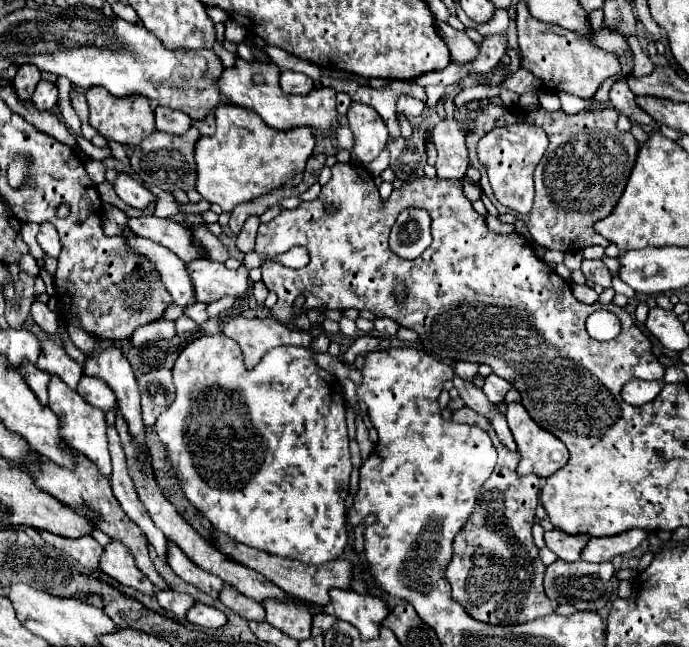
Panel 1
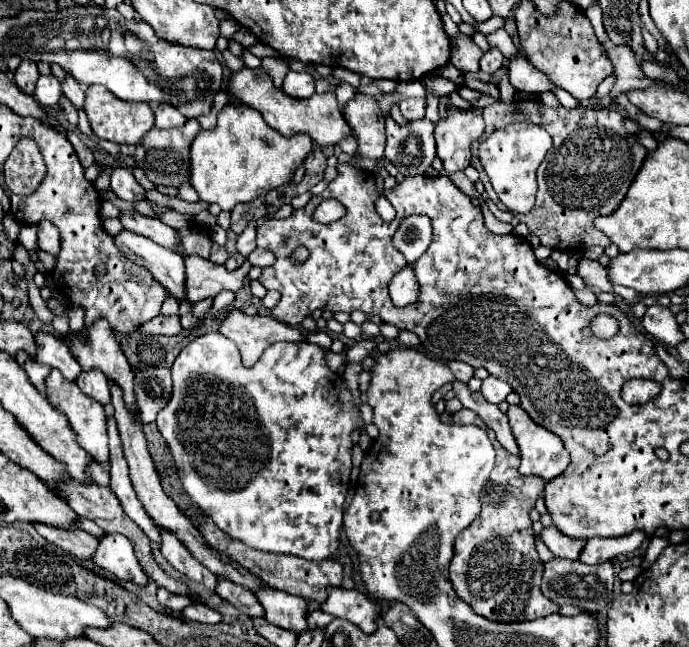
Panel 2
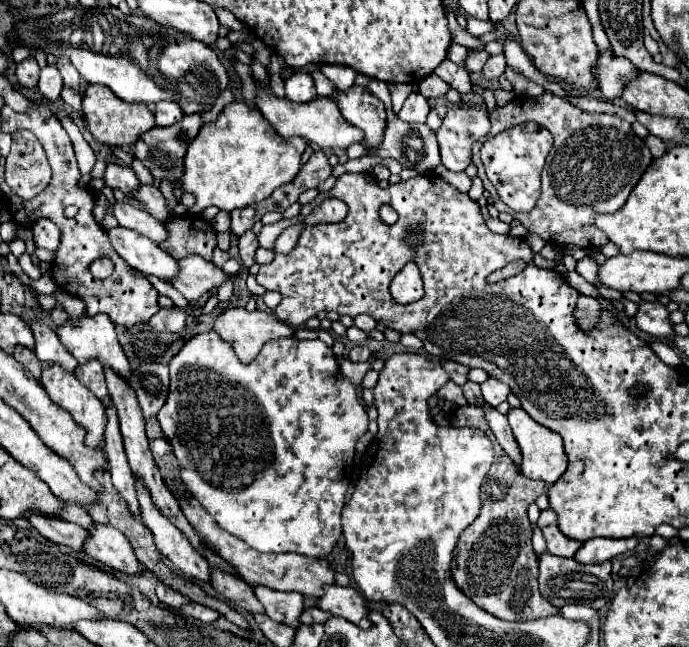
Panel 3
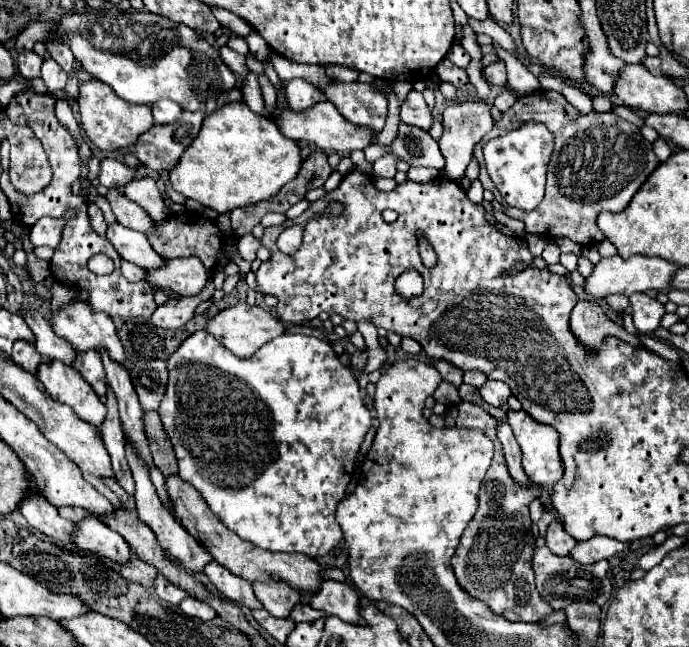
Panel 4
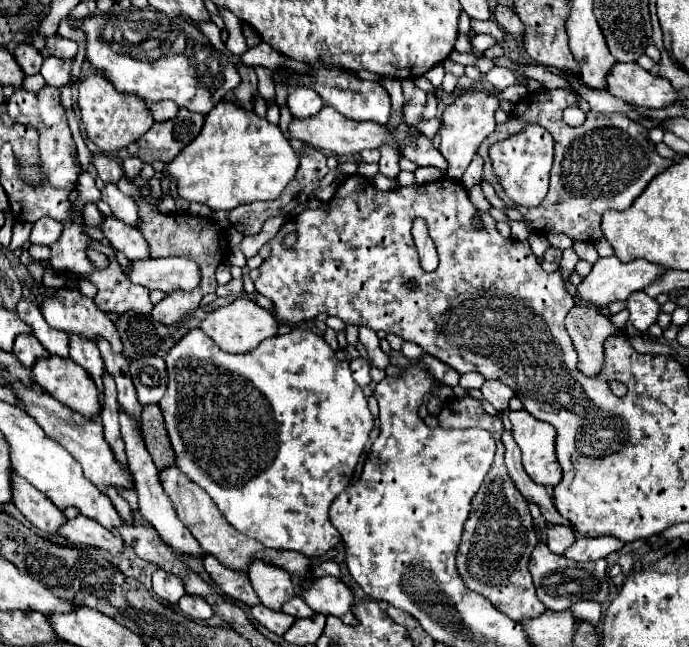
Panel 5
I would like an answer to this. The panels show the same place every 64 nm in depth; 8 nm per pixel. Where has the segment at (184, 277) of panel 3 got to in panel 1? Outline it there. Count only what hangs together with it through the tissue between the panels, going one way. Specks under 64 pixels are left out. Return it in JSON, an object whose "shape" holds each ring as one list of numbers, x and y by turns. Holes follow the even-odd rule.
{"shape":[[194,260,188,264,188,272,194,282,196,300,204,304,212,304,224,296,238,298,248,290,246,266,228,270,224,264,212,260]]}

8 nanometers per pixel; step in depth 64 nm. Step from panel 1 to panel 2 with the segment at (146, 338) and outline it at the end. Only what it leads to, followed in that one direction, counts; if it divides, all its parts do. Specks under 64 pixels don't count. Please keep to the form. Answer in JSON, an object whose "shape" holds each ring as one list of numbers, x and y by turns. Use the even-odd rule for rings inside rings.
{"shape":[[156,316,140,326,138,332,144,332,146,336,176,336,180,332,180,320,178,316]]}

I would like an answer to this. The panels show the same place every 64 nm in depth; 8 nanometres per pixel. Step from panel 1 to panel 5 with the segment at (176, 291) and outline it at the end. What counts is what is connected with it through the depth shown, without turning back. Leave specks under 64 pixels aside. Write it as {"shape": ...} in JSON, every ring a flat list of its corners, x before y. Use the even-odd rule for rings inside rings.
{"shape":[[106,218,102,224,102,234,118,252,126,254,128,260,150,260,152,258,148,252,148,242,144,240,138,228,122,224,116,218]]}

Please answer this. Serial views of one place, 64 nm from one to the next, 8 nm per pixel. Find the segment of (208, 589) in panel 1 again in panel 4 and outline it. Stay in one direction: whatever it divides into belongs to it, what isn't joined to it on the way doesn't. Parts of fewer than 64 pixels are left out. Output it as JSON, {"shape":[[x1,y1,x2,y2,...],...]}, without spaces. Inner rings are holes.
{"shape":[[128,446,126,448,126,458,128,458,128,464,130,464,130,470,132,470,132,476,136,480,136,492,134,492,134,498,136,498,136,510,138,510,138,516,144,524,148,524,152,528,152,532,156,534,158,538,158,544,162,546,162,550,170,556,170,560,174,560,176,564,180,564,182,568,186,568,188,572,204,572,206,564,212,562,212,556,208,556,208,552,204,552,204,548,200,548,200,542,196,538,192,538,186,528,182,524,178,524,172,514,162,506,160,498,156,496,156,490,150,482,150,476,148,476,148,468,144,466,144,462,132,452,132,448]]}

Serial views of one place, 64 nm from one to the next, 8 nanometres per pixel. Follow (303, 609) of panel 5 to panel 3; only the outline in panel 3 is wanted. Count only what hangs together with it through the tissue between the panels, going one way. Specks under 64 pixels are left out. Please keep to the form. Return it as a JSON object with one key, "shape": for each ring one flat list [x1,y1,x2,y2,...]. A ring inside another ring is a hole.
{"shape":[[306,608,300,616,300,622,302,624,326,624,328,618,330,618,330,614,320,608]]}

